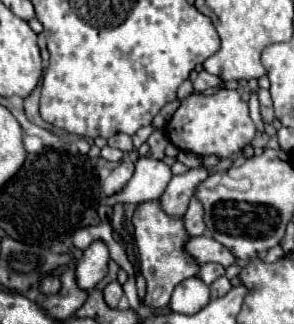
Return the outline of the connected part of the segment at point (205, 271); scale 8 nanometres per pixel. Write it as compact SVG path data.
M207 263L207 265L201 265L199 269L199 279L205 283L205 285L211 285L217 277L221 277L225 273L225 269L221 265L215 265L215 263Z

